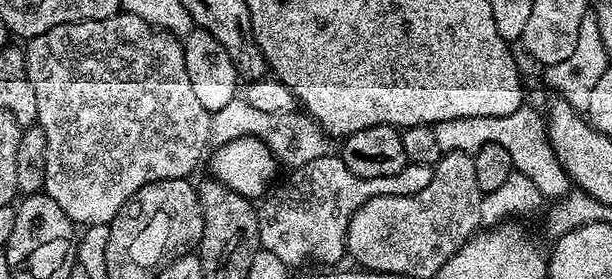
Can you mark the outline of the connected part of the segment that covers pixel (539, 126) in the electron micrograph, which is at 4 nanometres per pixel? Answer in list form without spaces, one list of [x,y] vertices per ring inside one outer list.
[[[522,104],[515,112],[508,115],[513,122],[505,122],[503,117],[471,117],[473,122],[501,122],[501,130],[493,138],[485,138],[487,143],[498,143],[510,154],[516,171],[528,176],[539,188],[546,199],[559,200],[567,195],[571,188],[571,179],[562,166],[552,143],[548,125],[543,114],[539,114],[530,104]]]

